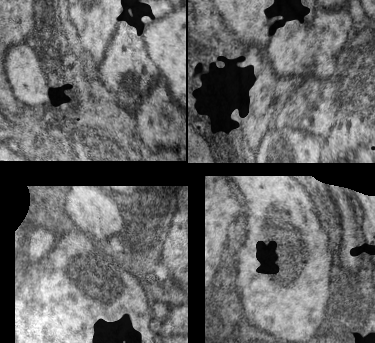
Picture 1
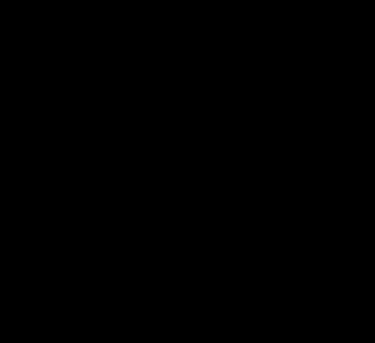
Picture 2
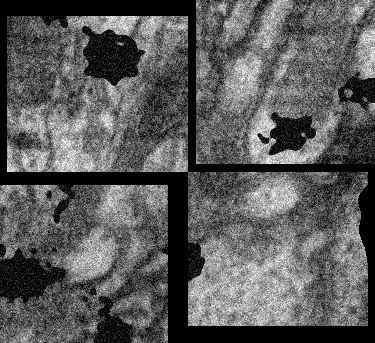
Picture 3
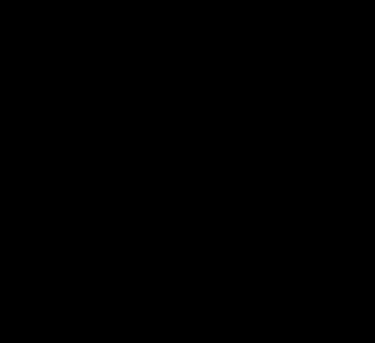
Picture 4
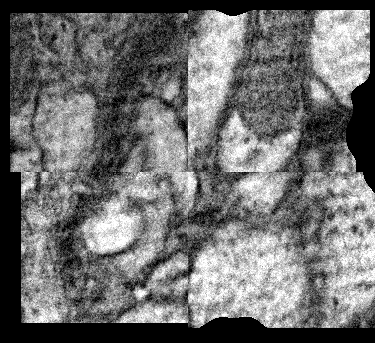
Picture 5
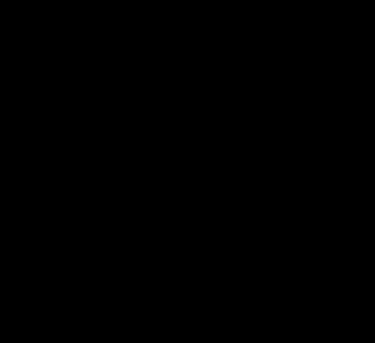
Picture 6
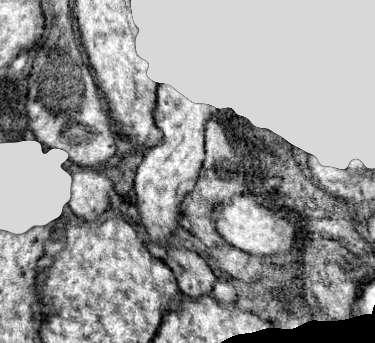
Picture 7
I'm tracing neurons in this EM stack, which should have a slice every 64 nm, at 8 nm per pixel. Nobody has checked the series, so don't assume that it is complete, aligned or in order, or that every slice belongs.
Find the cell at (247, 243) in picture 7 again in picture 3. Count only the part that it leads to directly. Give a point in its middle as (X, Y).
(94, 256)

